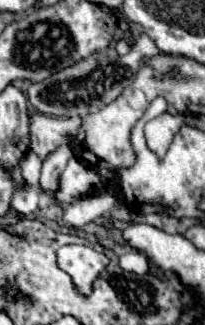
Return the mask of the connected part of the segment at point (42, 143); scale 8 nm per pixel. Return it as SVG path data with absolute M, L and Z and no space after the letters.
M41 113L31 115L31 151L45 161L47 153L53 153L63 141L69 141L81 125L81 117L45 117Z

